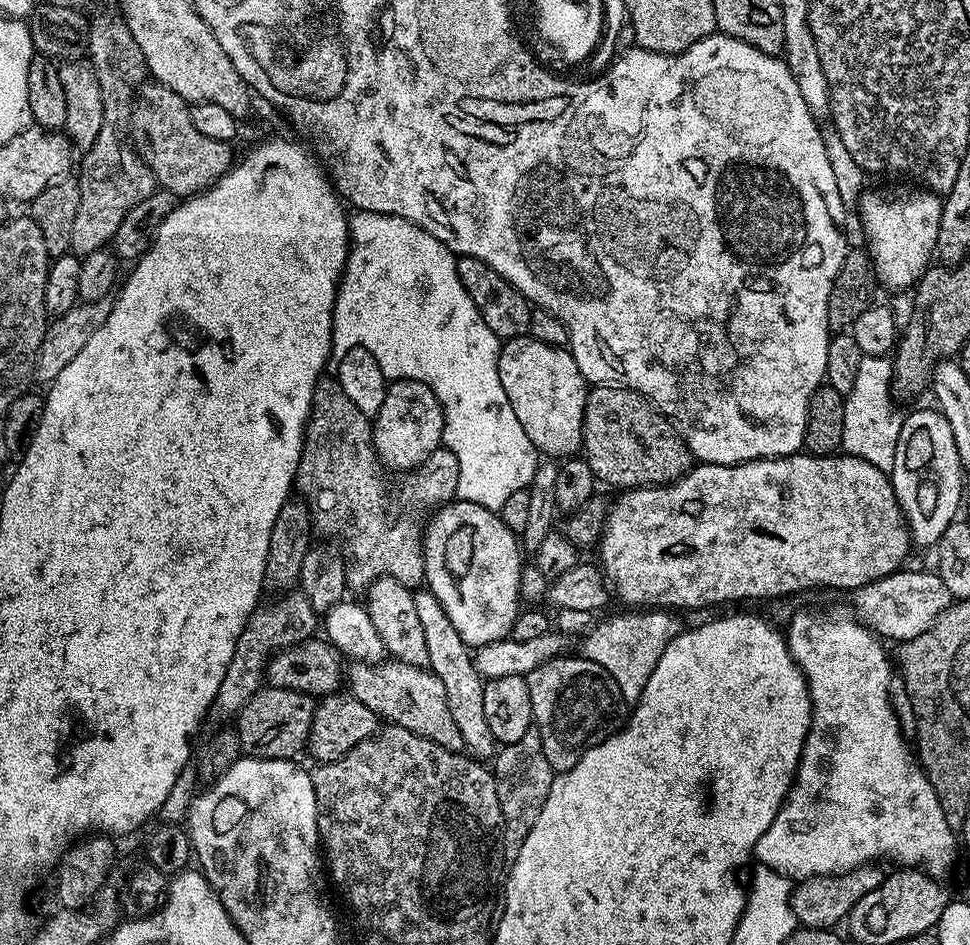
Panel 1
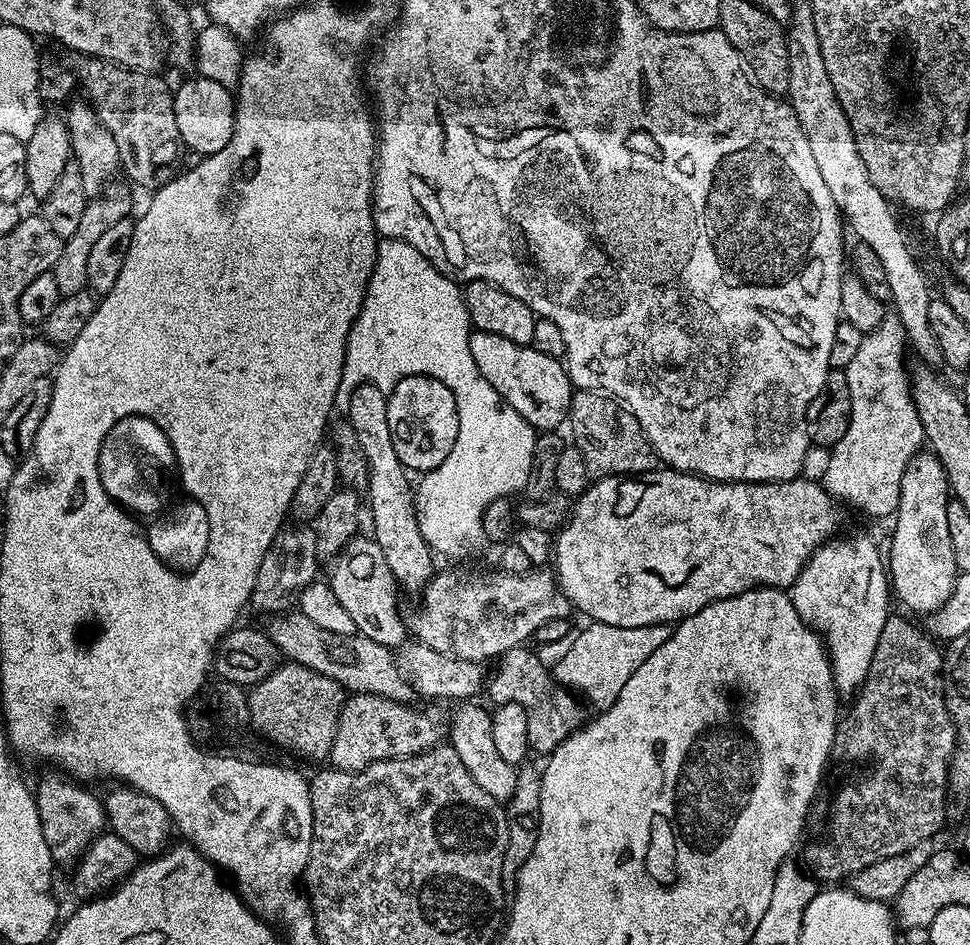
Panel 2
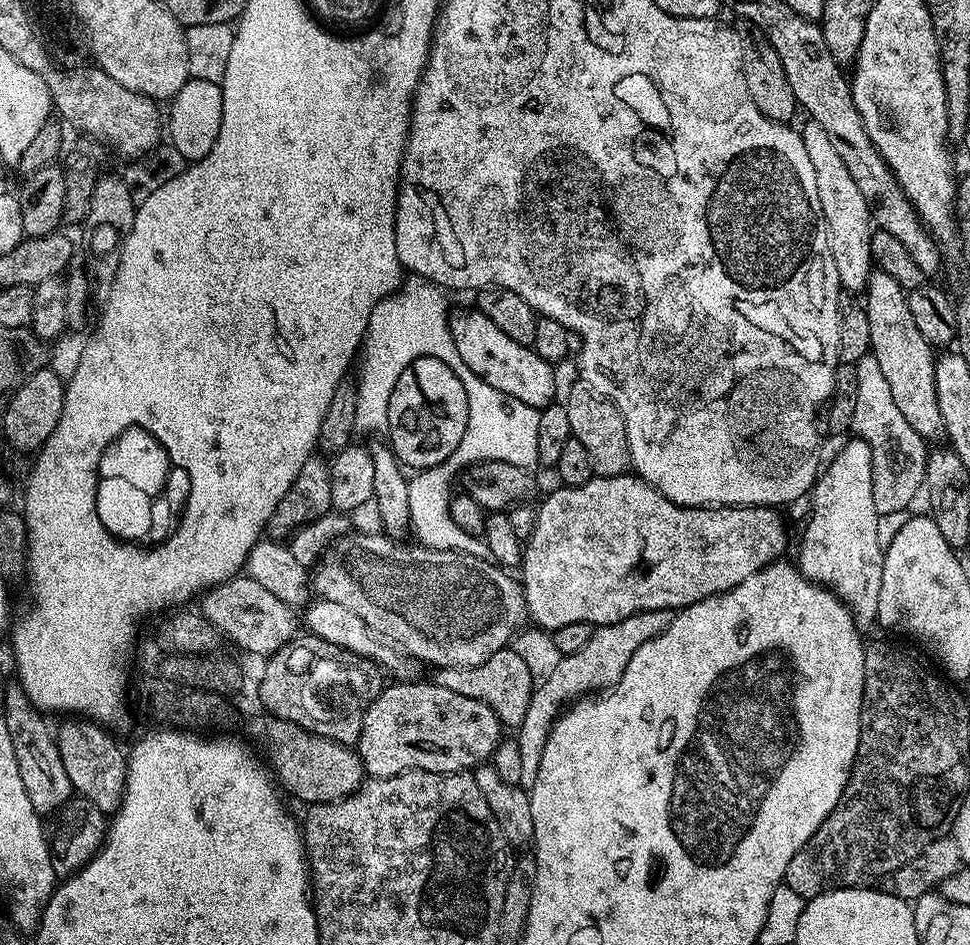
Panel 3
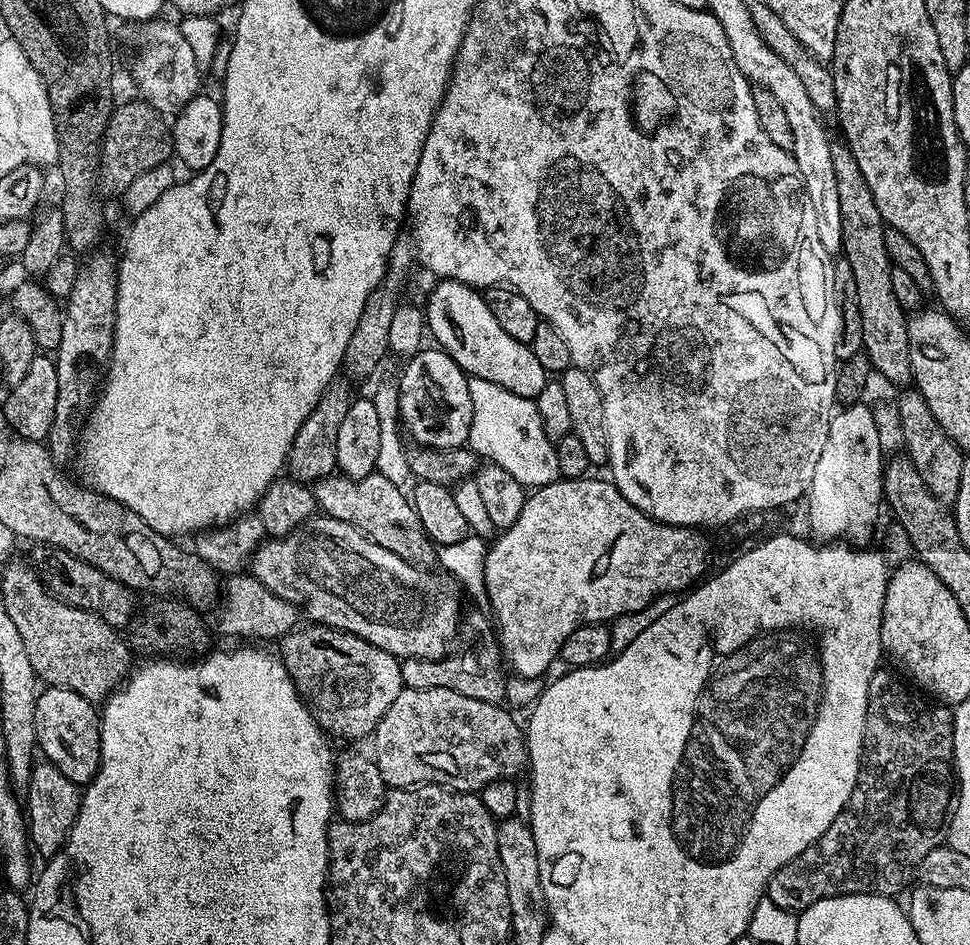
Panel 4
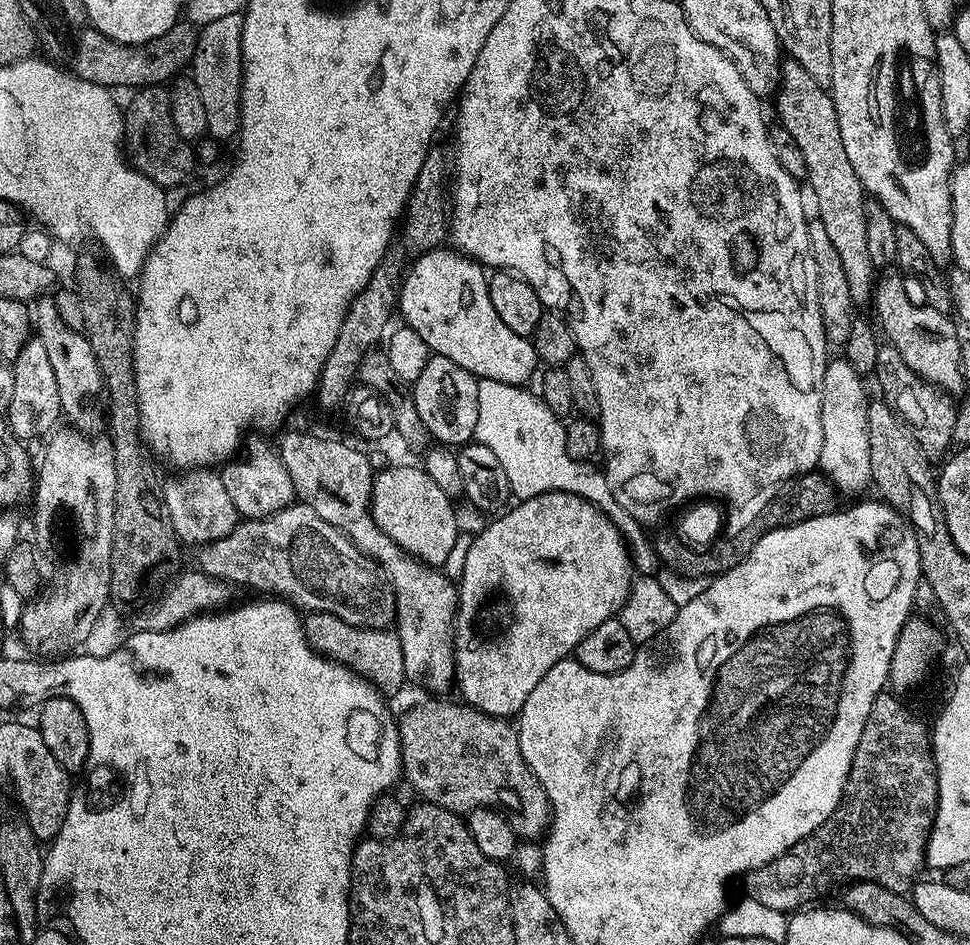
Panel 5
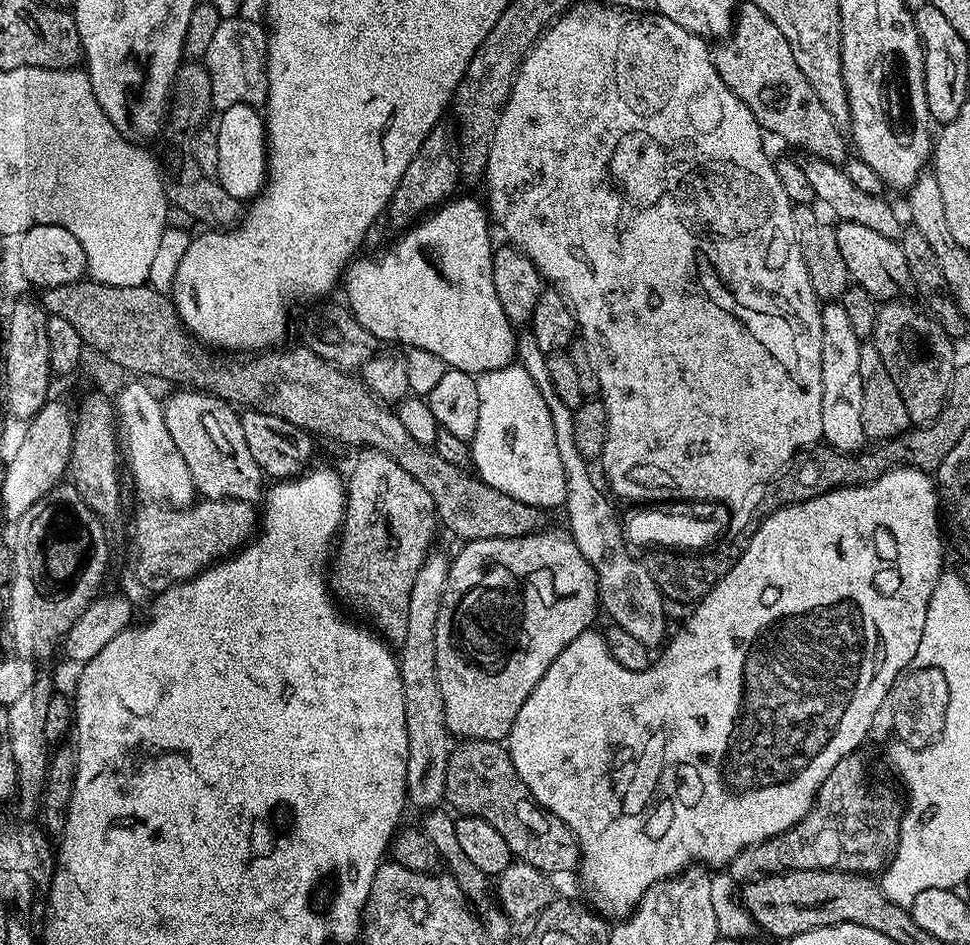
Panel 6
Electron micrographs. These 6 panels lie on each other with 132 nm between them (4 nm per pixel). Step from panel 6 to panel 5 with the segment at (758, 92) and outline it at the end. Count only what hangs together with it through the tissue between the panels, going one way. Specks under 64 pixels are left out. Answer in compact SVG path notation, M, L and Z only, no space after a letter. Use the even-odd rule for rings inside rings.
M788 58L780 68L775 96L779 123L790 130L794 142L798 142L798 150L802 150L802 158L806 158L806 184L812 187L812 196L820 211L817 212L818 219L822 226L826 226L826 235L834 250L838 250L838 258L846 269L852 303L860 306L863 300L871 301L874 296L874 265L870 246L866 246L866 193L858 174L854 174L854 166L850 166L846 145L842 143L842 130L838 130L838 114L834 110L831 91L818 86L818 82L814 82L796 60Z

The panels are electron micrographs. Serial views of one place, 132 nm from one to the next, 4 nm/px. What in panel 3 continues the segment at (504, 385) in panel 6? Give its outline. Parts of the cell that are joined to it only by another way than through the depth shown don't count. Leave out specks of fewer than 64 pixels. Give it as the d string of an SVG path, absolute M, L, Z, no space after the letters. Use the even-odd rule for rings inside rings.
M443 339L437 342L434 354L439 360L446 362L446 366L450 366L450 370L454 370L454 374L458 374L458 382L462 382L462 390L466 390L466 398L468 399L466 434L462 434L462 442L458 442L454 454L450 454L450 458L445 460L443 464L440 464L437 468L421 471L409 479L410 528L413 533L416 531L416 536L420 539L417 541L425 548L463 552L466 548L464 532L458 530L458 526L454 526L452 519L444 514L447 513L448 502L454 495L452 479L455 476L457 479L468 465L477 464L483 460L510 462L519 468L531 469L538 461L538 418L540 413L537 409L526 406L526 402L518 402L518 398L510 398L510 394L502 394L502 390L494 390L494 386L482 382L482 378L478 378L478 374L474 374L470 370L470 366L466 366L466 362L462 362L462 358L458 358L458 350L452 345L451 339Z

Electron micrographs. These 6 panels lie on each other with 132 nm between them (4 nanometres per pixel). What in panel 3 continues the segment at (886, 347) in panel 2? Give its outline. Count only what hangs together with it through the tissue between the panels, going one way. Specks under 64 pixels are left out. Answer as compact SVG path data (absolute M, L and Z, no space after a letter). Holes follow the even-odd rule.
M869 352L856 364L858 384L851 431L871 446L871 478L874 485L874 506L881 517L888 518L904 511L924 484L926 442L899 413L891 397L890 386L879 369L878 360Z

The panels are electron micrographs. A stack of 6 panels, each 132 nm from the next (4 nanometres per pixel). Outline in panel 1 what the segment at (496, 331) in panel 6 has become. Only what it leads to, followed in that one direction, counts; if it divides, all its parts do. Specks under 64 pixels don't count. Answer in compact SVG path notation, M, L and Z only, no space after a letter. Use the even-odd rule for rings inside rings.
M531 334L505 340L500 345L498 378L502 378L502 390L506 390L506 398L510 398L510 406L514 406L514 414L518 422L522 422L522 430L526 430L526 438L530 438L537 453L548 458L568 458L581 451L584 407L590 385L584 379L582 370L578 370L578 362L567 347L555 348L546 342L538 342Z

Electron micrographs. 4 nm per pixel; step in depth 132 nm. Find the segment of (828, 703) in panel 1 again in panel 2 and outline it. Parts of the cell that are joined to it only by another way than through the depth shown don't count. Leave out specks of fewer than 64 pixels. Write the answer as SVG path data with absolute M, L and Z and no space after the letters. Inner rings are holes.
M852 536L849 540L829 539L816 553L809 558L806 566L792 583L790 595L794 610L815 632L820 633L821 640L832 664L832 673L836 679L837 693L855 693L864 683L870 670L870 662L874 658L874 650L878 650L878 638L882 634L882 626L886 626L890 609L890 577L886 571L886 560L876 549L876 544L868 536Z

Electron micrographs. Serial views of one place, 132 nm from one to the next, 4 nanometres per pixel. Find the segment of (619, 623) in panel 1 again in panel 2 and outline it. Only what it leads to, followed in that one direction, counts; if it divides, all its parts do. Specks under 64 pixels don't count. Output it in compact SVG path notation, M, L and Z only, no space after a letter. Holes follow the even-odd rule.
M596 621L569 641L566 652L552 666L553 679L561 687L582 692L598 709L604 711L617 701L634 671L646 662L650 655L672 637L673 627L667 624L651 624L640 627L610 626Z

